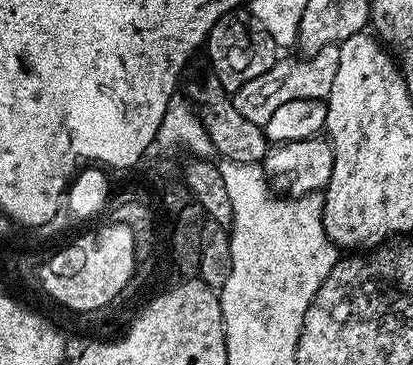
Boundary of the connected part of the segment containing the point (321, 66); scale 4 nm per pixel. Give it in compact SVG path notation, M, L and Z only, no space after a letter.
M330 44L317 54L303 56L299 60L276 59L275 65L265 74L253 78L253 82L245 82L237 91L230 93L231 105L237 110L237 114L249 118L249 122L260 126L266 126L273 110L278 110L285 102L293 102L297 98L317 98L326 101L327 96L333 90L333 78L337 78L337 58L339 57L339 45Z

